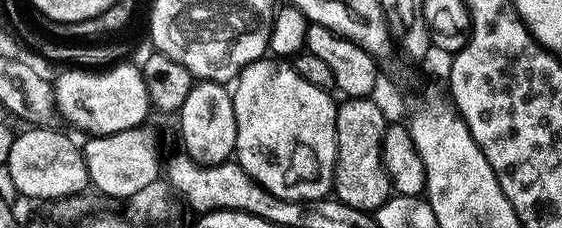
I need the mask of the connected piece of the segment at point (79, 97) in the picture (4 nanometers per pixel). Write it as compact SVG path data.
M113 64L107 68L64 68L57 78L54 78L54 93L56 96L56 110L74 126L85 130L85 135L113 134L114 132L126 132L136 126L144 126L147 123L148 89L144 79L143 69L139 65L124 66L125 64Z

